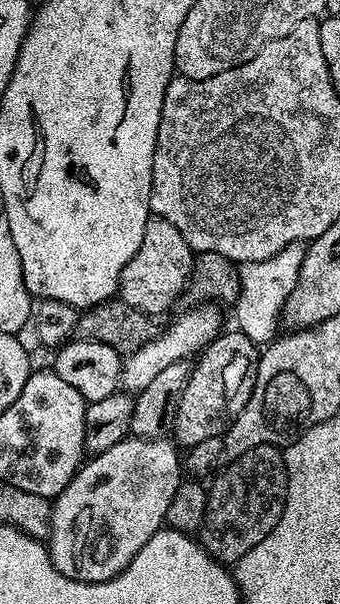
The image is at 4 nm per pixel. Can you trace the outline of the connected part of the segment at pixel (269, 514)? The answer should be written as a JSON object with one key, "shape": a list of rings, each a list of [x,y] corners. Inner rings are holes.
{"shape":[[[259,444],[245,455],[232,458],[208,486],[206,519],[199,542],[215,560],[234,565],[261,543],[280,521],[287,502],[287,468],[282,450],[275,445]]]}

